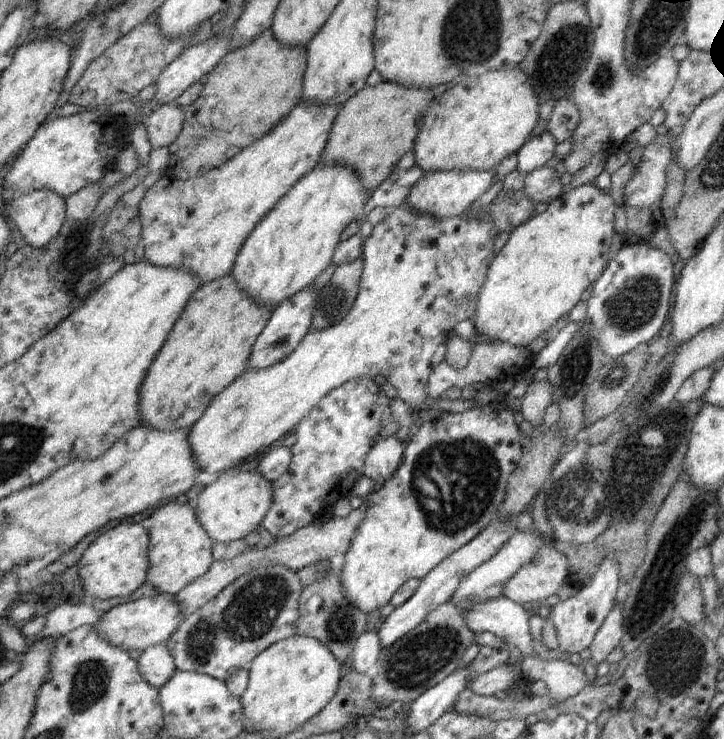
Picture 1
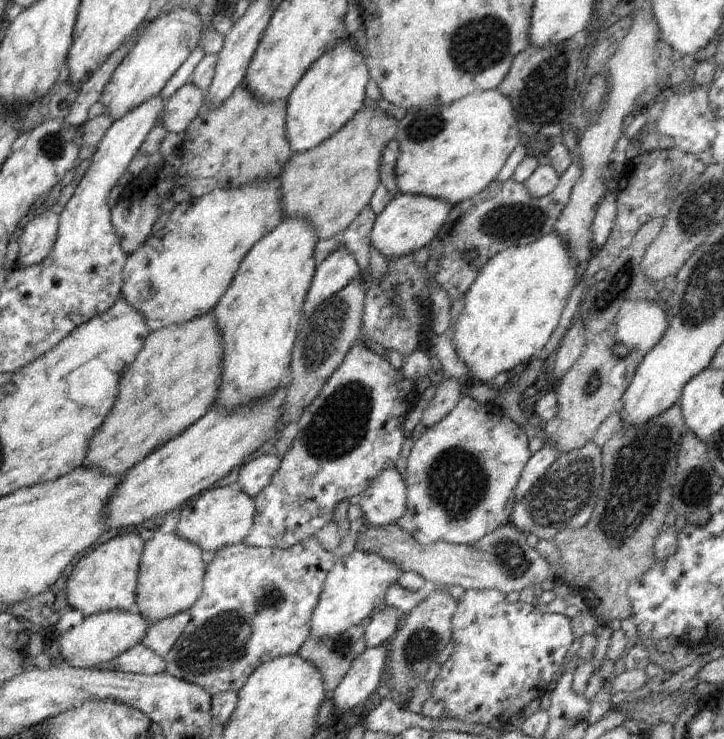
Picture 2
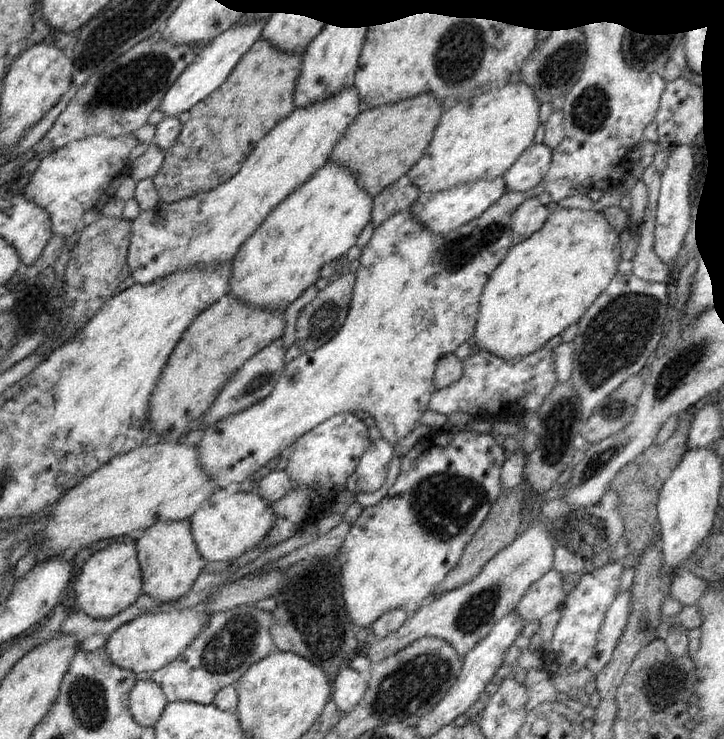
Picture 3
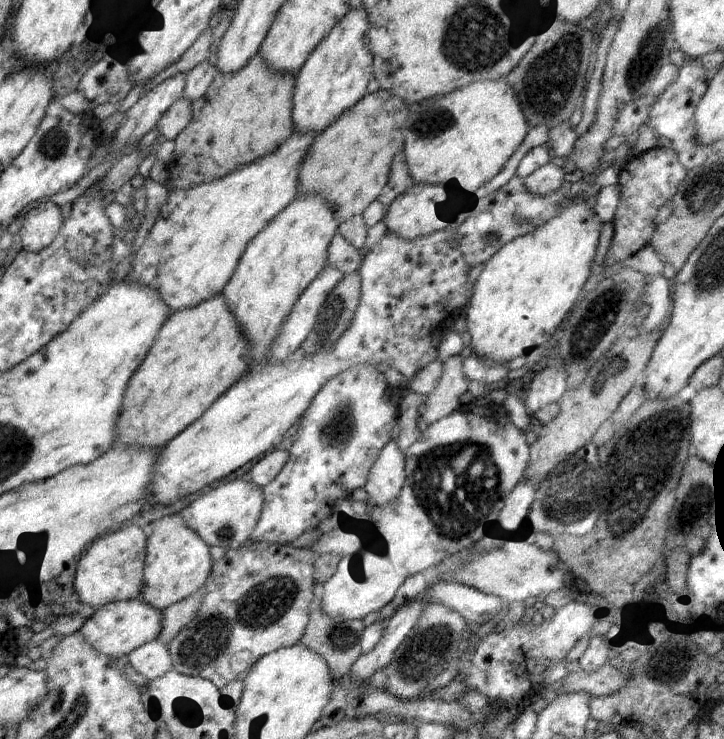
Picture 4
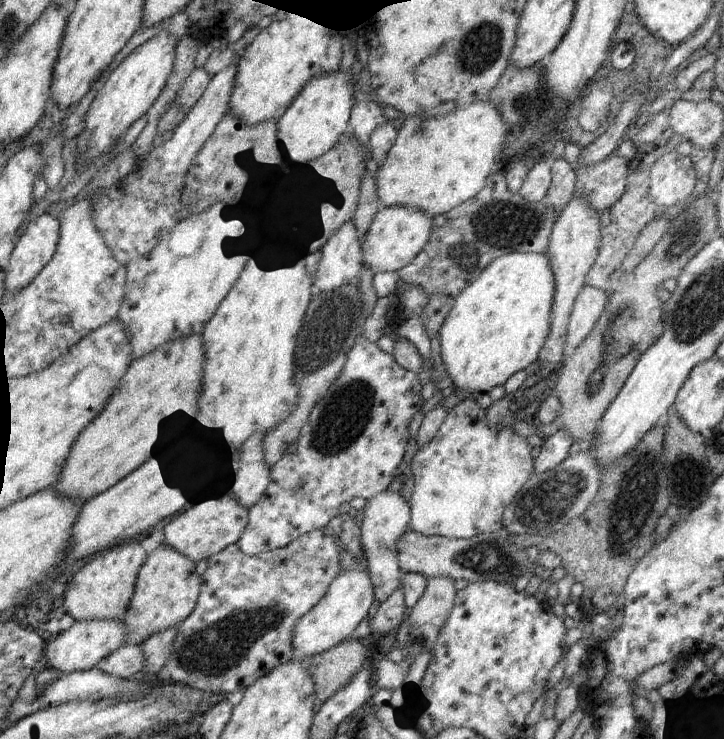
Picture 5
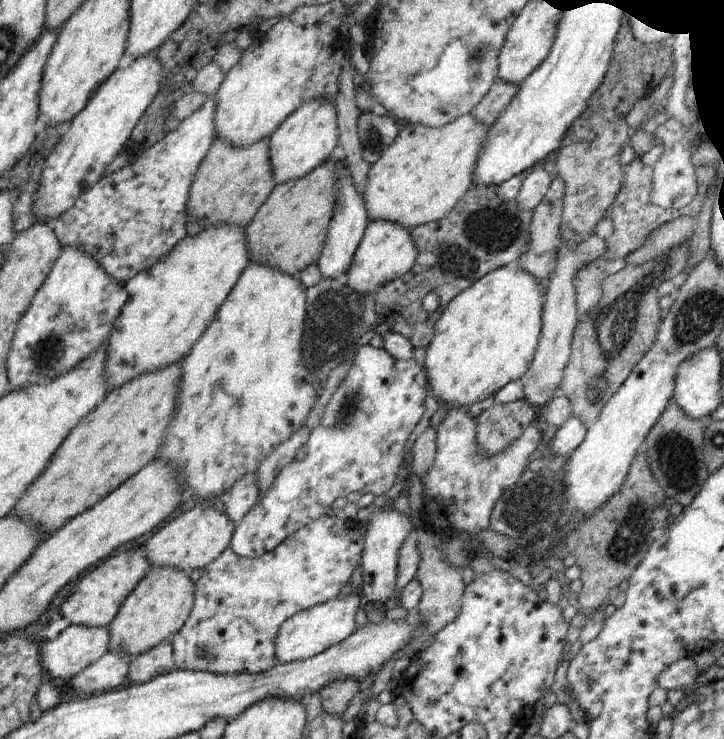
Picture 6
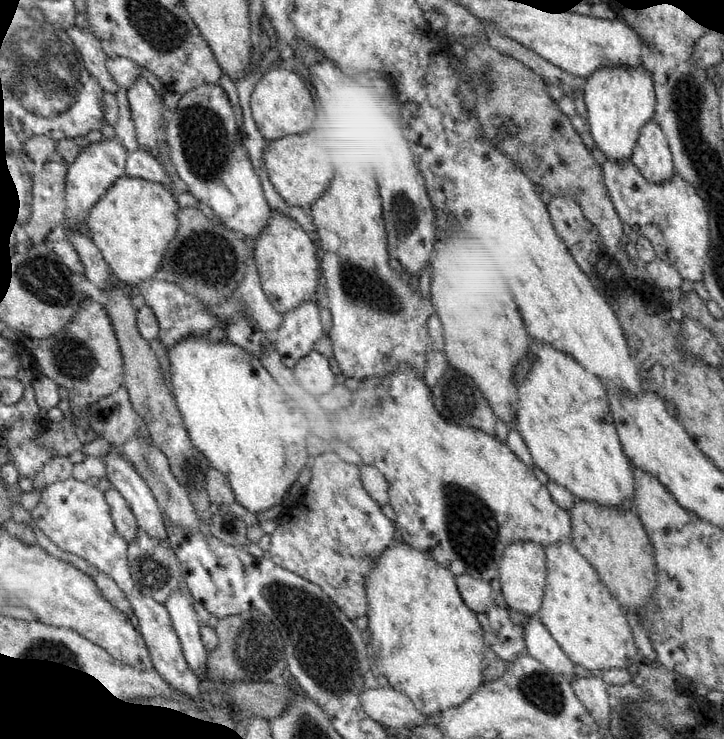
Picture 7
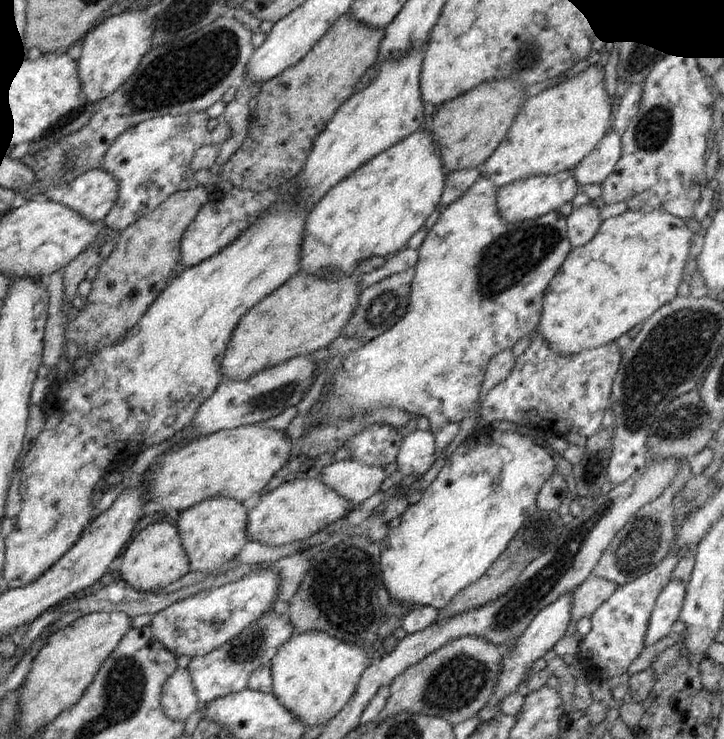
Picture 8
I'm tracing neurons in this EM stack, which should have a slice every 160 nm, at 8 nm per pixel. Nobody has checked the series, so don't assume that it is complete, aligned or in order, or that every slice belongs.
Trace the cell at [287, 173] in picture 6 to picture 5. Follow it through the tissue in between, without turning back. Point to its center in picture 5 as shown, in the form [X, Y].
[310, 127]

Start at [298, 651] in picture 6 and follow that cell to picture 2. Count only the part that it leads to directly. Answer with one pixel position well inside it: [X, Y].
[355, 587]

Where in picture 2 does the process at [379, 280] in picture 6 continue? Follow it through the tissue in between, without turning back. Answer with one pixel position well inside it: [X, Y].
[405, 226]

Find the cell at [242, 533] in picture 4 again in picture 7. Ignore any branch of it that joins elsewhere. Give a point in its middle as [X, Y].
[286, 265]

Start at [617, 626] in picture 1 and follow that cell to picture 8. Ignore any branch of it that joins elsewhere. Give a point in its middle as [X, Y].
[667, 610]

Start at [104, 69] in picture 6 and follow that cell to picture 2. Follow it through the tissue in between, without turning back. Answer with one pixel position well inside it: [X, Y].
[118, 0]

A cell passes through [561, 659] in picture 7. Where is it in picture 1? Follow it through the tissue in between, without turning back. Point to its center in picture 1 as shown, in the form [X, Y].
[535, 154]

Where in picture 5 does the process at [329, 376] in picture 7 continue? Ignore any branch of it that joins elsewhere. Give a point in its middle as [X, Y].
[386, 518]

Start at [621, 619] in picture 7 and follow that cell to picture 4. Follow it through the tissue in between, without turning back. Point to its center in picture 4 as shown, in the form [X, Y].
[464, 140]

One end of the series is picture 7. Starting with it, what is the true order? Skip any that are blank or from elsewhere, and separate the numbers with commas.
7, 8, 3, 1, 4, 2, 5, 6

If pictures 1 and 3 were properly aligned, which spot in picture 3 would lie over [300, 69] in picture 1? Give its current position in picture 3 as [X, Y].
[285, 99]

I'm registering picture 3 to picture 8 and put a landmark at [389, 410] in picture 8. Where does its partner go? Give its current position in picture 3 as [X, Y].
[344, 411]

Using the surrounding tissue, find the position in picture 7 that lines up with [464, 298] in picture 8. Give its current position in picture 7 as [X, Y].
[439, 464]

